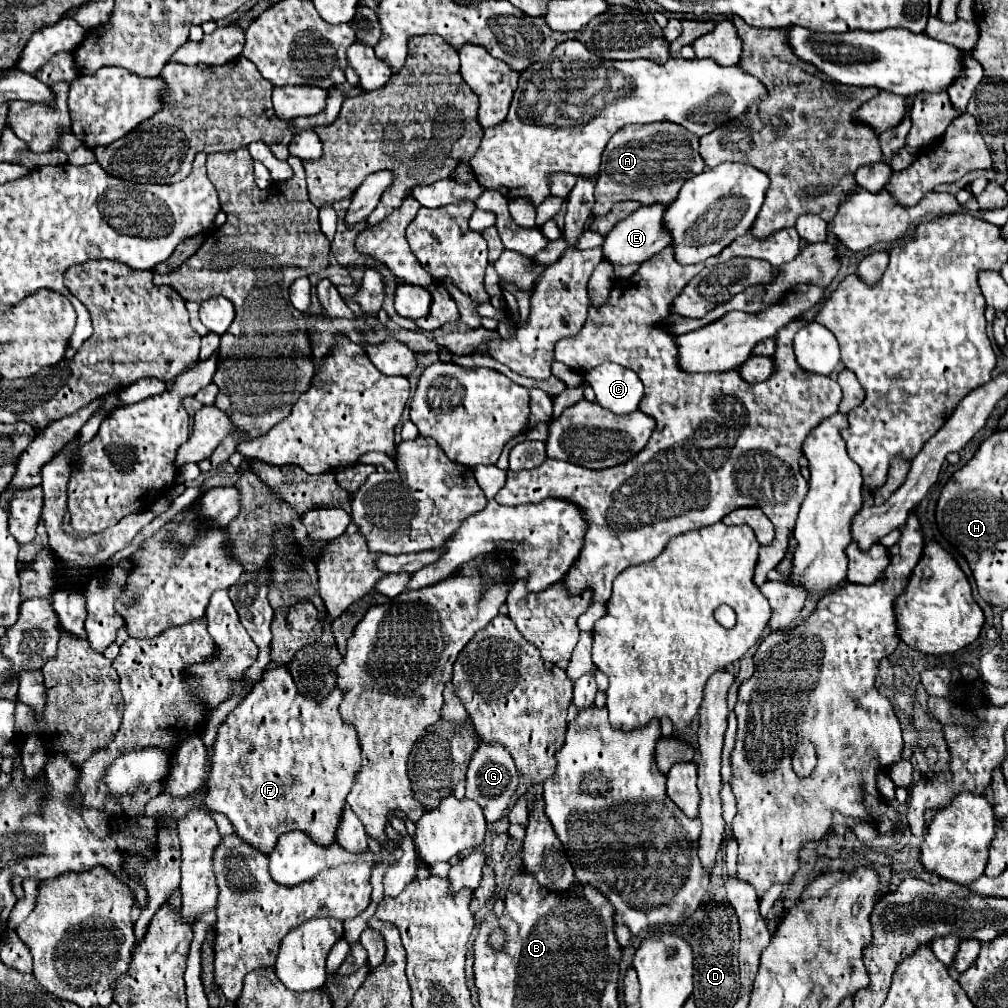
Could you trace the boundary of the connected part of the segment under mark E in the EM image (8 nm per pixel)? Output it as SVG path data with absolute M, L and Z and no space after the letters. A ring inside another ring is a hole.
M654 203L650 207L644 205L638 211L634 211L634 215L626 217L622 223L618 223L606 237L606 243L602 247L604 257L612 265L642 263L642 261L650 259L650 255L656 255L664 247L668 247L672 243L672 233L664 227L664 211L666 211L666 205L662 205L662 203Z

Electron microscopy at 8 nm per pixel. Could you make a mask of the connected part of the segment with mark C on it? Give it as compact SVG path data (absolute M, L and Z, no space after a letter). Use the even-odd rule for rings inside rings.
M616 363L594 367L584 377L594 389L596 401L616 415L628 415L636 411L644 397L644 385L638 375L632 369Z

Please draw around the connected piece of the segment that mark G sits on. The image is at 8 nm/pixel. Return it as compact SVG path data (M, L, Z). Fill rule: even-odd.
M482 741L468 767L466 797L476 801L482 807L486 821L498 821L504 815L506 807L510 805L516 785L518 785L518 771L516 771L510 751L506 751L506 747L502 747L502 743L484 743Z

